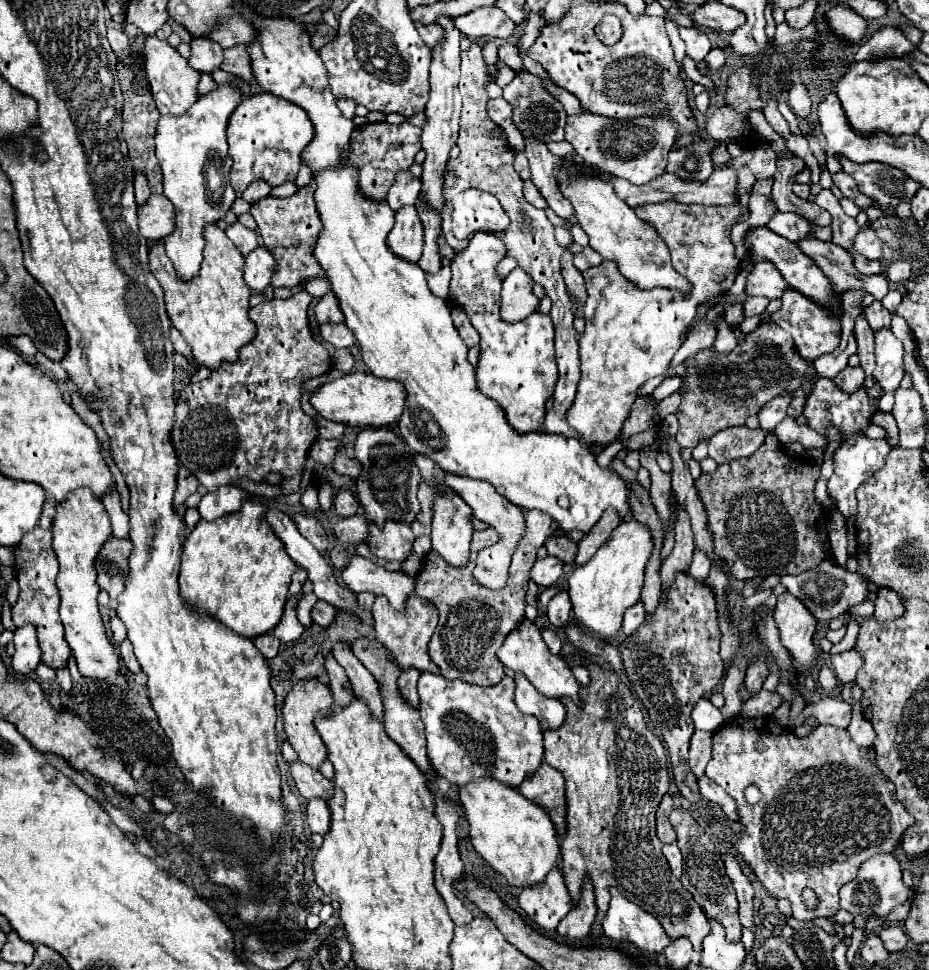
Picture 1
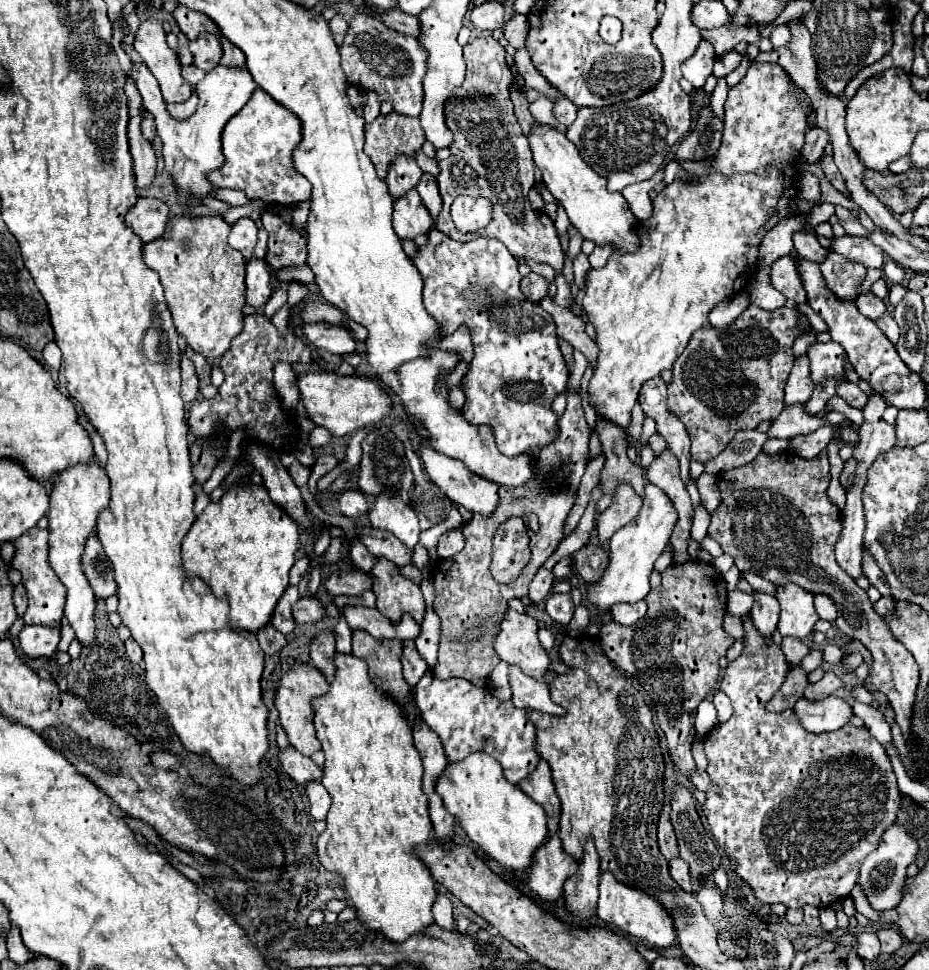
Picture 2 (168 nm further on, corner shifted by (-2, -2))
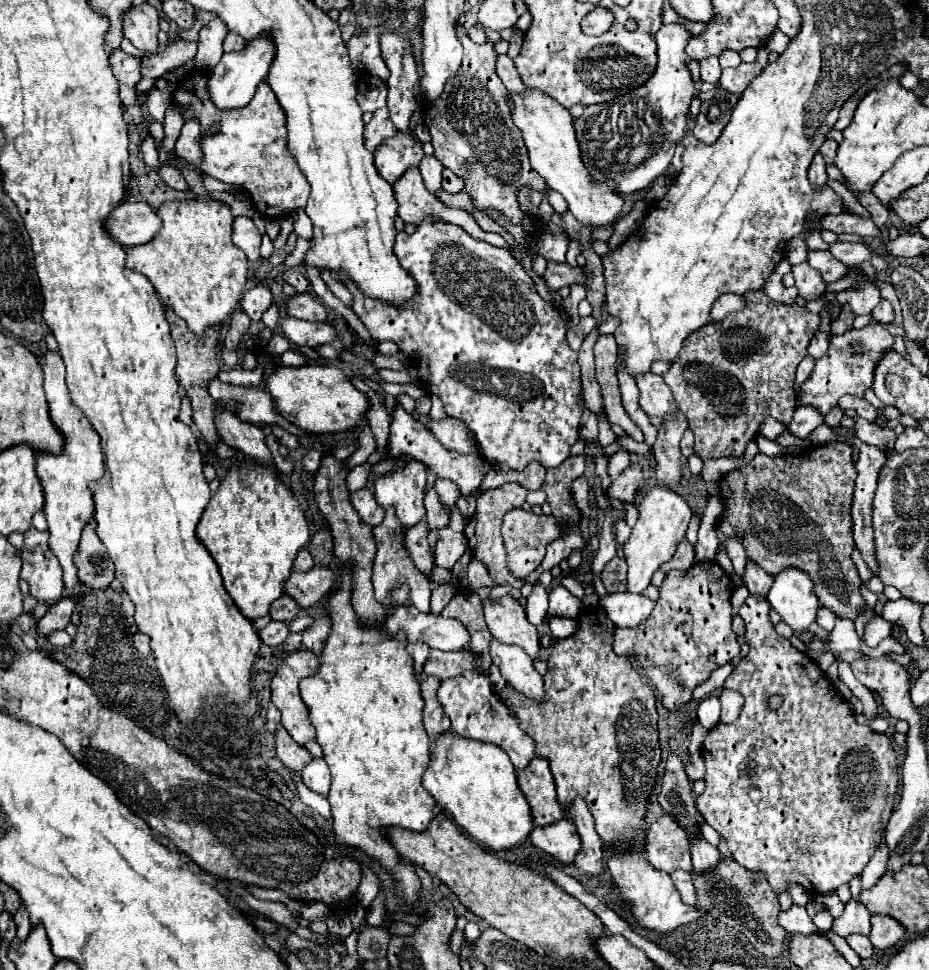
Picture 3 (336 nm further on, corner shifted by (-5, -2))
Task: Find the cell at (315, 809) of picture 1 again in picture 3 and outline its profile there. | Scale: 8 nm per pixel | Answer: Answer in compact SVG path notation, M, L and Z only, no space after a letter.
M314 758L302 772L302 782L316 794L328 796L330 790L330 770L328 764L320 758Z

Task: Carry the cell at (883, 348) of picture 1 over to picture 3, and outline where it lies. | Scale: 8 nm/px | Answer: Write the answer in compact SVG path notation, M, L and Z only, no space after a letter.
M882 300L874 310L872 310L874 318L880 322L880 324L890 324L894 320L894 310L892 310L892 304L888 300Z

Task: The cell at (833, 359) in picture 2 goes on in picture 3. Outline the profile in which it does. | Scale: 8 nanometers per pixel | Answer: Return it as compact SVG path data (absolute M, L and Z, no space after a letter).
M866 326L862 330L848 330L842 336L836 336L836 346L828 348L828 354L820 358L810 374L810 378L802 384L802 396L800 404L812 404L822 414L826 414L830 408L834 408L844 394L862 396L866 388L872 386L872 372L874 364L880 360L880 354L884 350L892 348L892 334L886 330L886 326Z

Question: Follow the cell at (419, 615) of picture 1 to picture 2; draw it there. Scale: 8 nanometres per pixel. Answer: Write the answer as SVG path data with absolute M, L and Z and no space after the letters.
M377 558L377 564L369 572L373 576L373 594L377 596L377 610L391 618L393 622L399 622L401 614L413 614L417 622L423 620L425 614L425 600L417 584L401 576L399 566L395 566L391 560Z

